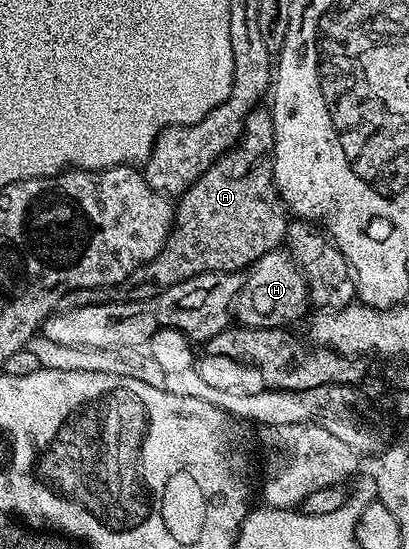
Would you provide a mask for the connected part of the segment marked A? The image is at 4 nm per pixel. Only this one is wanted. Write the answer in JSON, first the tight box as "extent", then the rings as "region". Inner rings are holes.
{"extent":[56,109,290,310],"region":[[[271,109],[250,111],[240,141],[213,166],[206,168],[189,190],[179,195],[174,206],[175,225],[162,252],[116,286],[66,292],[62,300],[58,300],[56,310],[86,308],[86,304],[103,302],[146,300],[199,274],[247,271],[252,263],[266,256],[266,252],[281,249],[288,237],[290,214],[276,190],[272,163],[275,143]]]}

